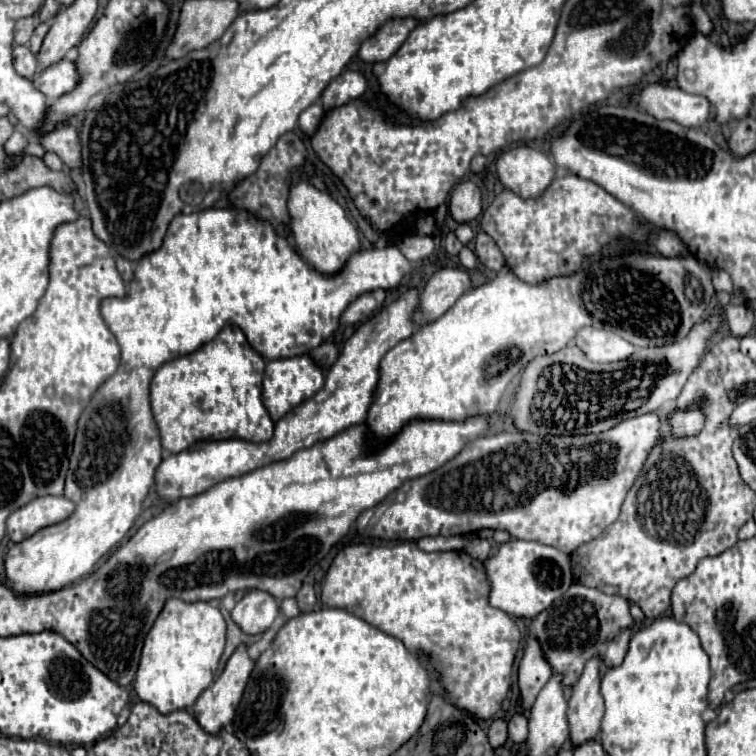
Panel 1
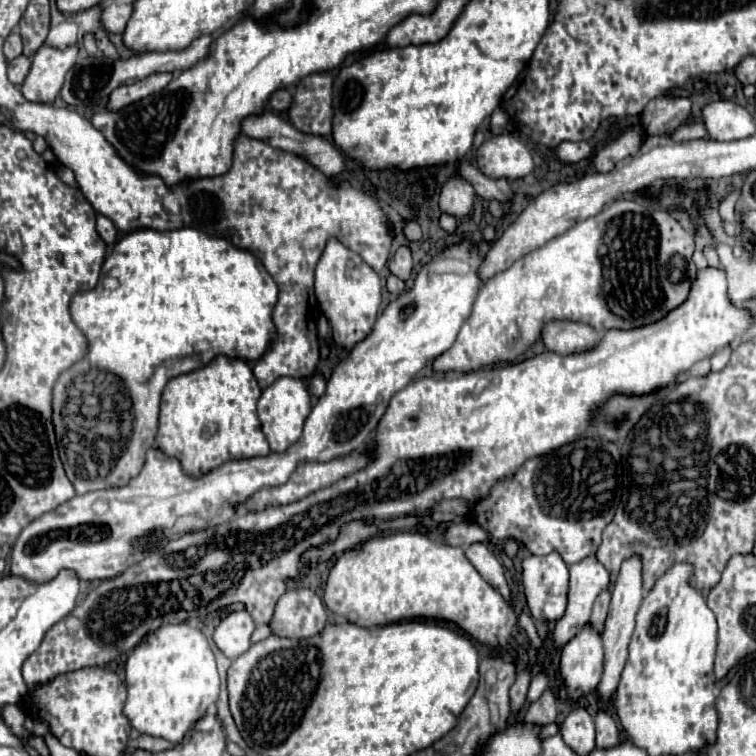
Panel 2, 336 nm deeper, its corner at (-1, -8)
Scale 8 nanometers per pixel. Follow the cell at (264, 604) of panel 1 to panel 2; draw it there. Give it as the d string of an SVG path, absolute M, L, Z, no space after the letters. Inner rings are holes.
M233 610L221 620L217 632L213 632L213 642L229 660L233 660L249 650L249 636L253 630L255 622L247 614L247 610Z

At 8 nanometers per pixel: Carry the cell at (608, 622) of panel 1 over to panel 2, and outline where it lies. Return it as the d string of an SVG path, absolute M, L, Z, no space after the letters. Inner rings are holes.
M605 590L597 596L595 600L595 606L593 606L593 614L591 614L591 620L589 624L593 628L599 628L599 632L603 630L603 624L605 624L605 618L607 618L607 610L609 610L609 600L611 600L611 592Z

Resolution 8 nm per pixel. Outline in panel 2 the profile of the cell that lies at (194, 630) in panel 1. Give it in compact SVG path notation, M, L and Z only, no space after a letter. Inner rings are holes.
M167 624L149 634L125 664L127 700L123 714L139 734L181 744L185 734L207 714L219 696L215 656L205 636L187 624Z

